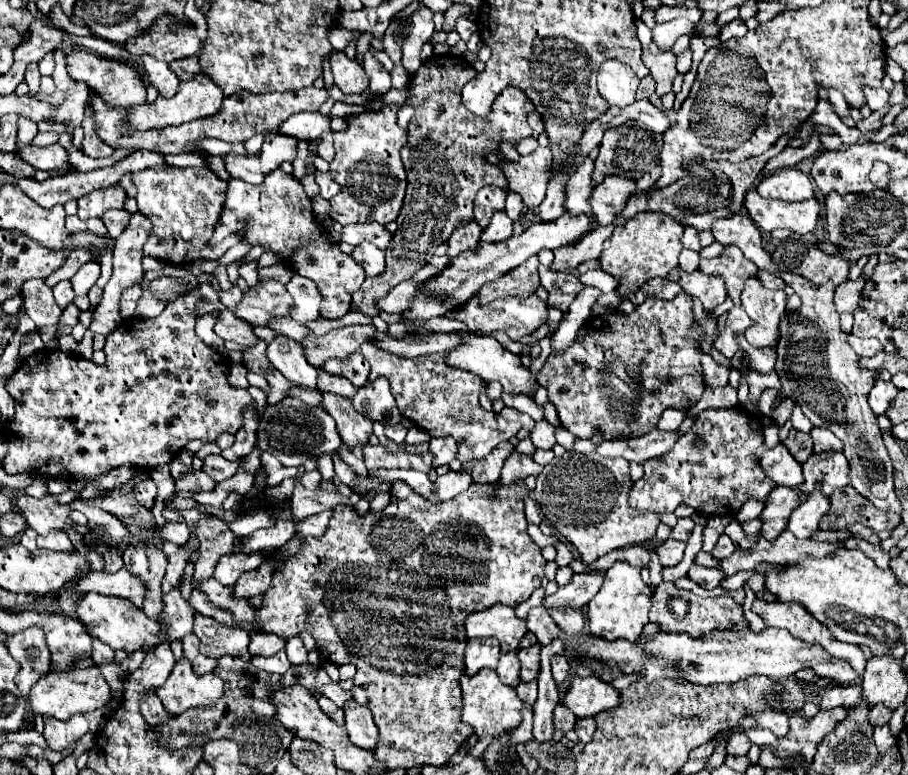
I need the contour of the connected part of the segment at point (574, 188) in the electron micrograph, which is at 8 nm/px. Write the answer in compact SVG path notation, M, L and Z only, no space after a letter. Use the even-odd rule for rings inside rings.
M586 158L582 164L578 164L574 168L574 172L572 172L570 180L568 180L568 190L566 190L566 210L570 210L570 212L590 212L590 216L594 216L592 208L588 204L588 196L592 192L592 178L590 178L592 168L594 168L594 162L590 158Z

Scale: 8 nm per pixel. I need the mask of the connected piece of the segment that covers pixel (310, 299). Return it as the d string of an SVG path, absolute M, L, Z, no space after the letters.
M292 274L290 282L286 284L286 290L294 298L294 316L292 320L300 324L308 324L314 320L320 320L320 306L322 306L322 292L320 288L298 274Z

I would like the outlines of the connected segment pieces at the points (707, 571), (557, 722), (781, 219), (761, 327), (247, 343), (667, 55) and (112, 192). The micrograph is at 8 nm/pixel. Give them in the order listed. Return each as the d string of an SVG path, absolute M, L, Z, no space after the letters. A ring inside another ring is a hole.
M692 564L687 576L690 576L690 580L694 580L698 586L706 590L714 590L720 584L720 580L724 578L724 572L718 568L704 568L704 566Z
M558 704L556 710L554 710L554 728L566 734L566 732L574 730L574 724L576 724L576 718L570 712L566 712L566 708L562 708Z
M756 190L746 192L744 206L748 216L762 232L786 228L792 232L812 232L820 220L820 202L810 198L804 202L782 202L774 198L762 198Z
M752 274L742 290L742 306L756 322L746 330L746 340L754 348L774 344L778 336L778 322L786 306L786 292L764 288L764 284Z
M222 310L218 322L214 324L214 332L222 338L222 340L232 340L238 342L242 348L252 348L258 342L258 336L252 332L252 324L236 318L230 310Z
M652 48L652 50L646 50L642 56L644 56L642 60L644 60L646 68L650 70L650 74L656 80L656 94L664 96L666 92L672 90L672 80L678 74L676 55L672 51L660 52L660 50Z
M118 184L110 188L102 188L78 200L78 218L80 220L92 218L92 216L100 218L110 208L124 208L124 202L126 202L126 192Z

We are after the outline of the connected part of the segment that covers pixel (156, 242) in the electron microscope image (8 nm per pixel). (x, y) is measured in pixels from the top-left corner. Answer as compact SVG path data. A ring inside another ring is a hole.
M174 168L174 172L134 172L132 182L138 188L136 202L138 202L140 212L146 214L154 224L152 236L144 244L146 256L152 256L152 258L158 258L158 260L170 262L170 264L188 264L188 262L196 262L196 260L216 260L240 242L242 234L210 244L214 226L220 218L220 212L222 212L222 206L226 200L226 188L228 188L228 184L224 180L220 180L210 168Z

